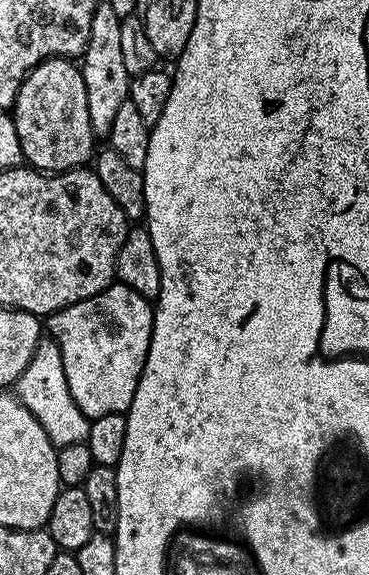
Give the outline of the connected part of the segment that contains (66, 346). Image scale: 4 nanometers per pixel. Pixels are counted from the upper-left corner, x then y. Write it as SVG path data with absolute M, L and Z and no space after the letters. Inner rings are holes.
M114 284L87 300L79 300L79 304L63 308L48 319L48 329L50 326L54 330L52 333L63 356L63 372L67 372L67 388L71 388L71 400L79 404L79 412L83 412L90 420L99 416L125 414L131 408L131 400L135 400L135 388L139 388L151 344L153 311L150 299L139 296L139 292L131 288Z

